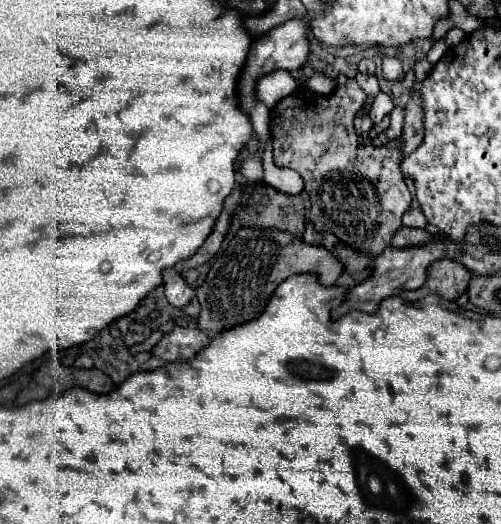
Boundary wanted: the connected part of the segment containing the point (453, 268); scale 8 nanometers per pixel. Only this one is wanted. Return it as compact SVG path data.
M437 260L427 270L427 282L419 290L411 290L411 302L417 302L429 294L437 294L445 300L457 300L469 286L471 272L457 260Z

